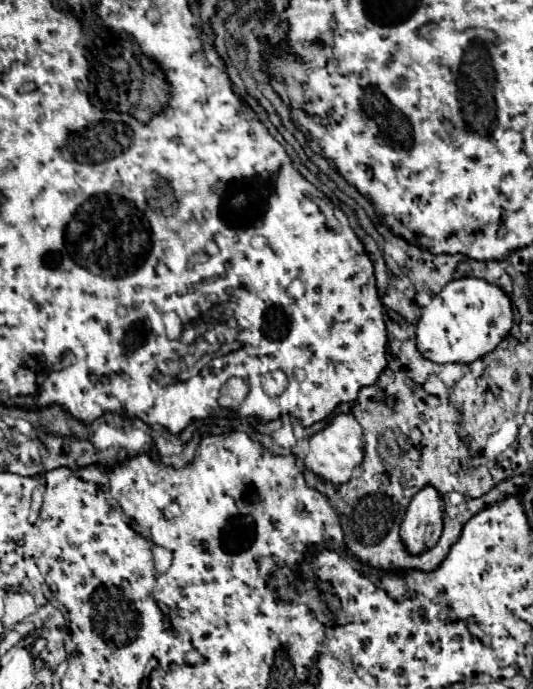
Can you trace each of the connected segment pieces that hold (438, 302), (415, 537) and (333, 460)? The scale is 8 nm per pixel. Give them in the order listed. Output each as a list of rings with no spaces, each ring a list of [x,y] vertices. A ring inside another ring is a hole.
[[[477,277],[447,283],[427,307],[447,307],[447,311],[423,311],[417,323],[417,349],[433,363],[473,363],[493,351],[513,327],[513,309],[505,291]]]
[[[431,485],[423,487],[409,503],[401,523],[401,539],[411,553],[423,553],[439,541],[443,531],[443,497]]]
[[[341,413],[337,417],[333,417],[333,421],[321,429],[319,433],[315,433],[309,439],[309,453],[305,457],[305,465],[307,469],[311,469],[313,473],[321,475],[325,481],[333,481],[333,483],[347,483],[353,475],[353,469],[357,465],[361,465],[363,461],[363,429],[359,425],[359,421],[351,415],[351,413]]]

